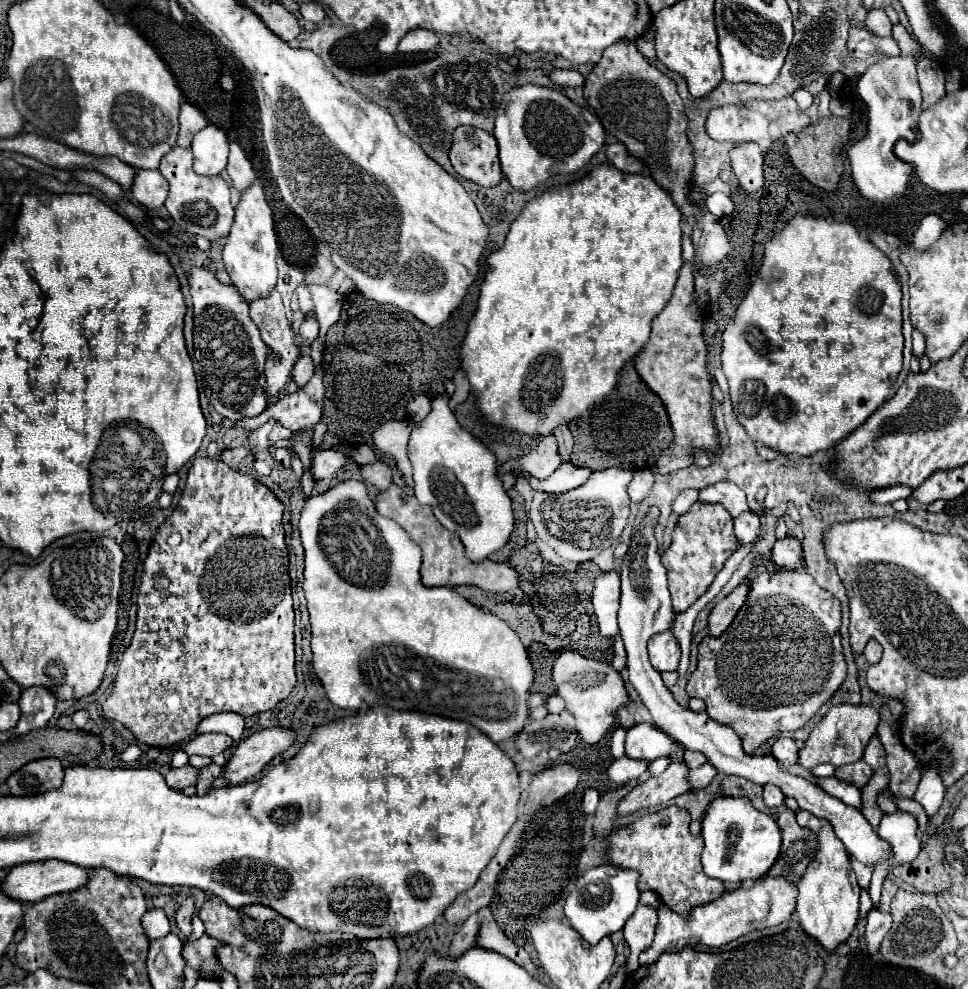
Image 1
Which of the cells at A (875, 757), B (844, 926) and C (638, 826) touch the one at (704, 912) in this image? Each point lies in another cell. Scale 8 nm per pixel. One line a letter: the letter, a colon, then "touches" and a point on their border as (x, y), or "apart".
A: apart
B: touches (795, 897)
C: touches (691, 909)

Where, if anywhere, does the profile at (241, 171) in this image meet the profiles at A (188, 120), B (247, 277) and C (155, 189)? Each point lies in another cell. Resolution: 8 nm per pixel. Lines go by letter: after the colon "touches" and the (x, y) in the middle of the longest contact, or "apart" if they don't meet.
A: apart
B: touches (249, 185)
C: apart

